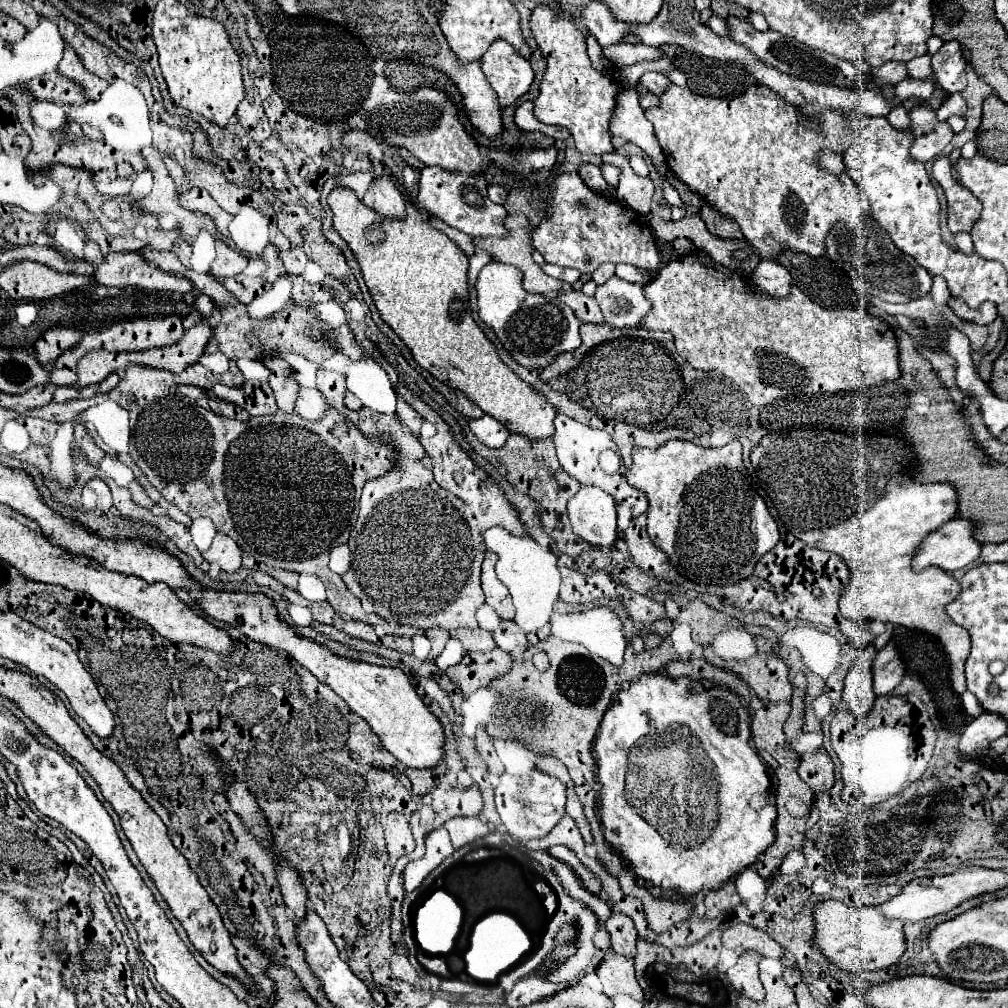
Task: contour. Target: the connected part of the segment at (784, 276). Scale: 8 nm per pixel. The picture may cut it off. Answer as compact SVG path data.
M760 261L758 267L752 271L752 281L770 295L788 295L792 277L780 263Z

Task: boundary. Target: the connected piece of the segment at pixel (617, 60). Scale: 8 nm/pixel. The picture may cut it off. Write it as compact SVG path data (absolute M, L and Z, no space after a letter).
M618 43L618 47L604 47L602 49L604 57L616 65L616 67L622 67L622 65L634 65L634 63L640 63L644 59L648 61L658 61L664 57L664 53L658 49L658 47L646 47L646 45L632 45L632 43Z

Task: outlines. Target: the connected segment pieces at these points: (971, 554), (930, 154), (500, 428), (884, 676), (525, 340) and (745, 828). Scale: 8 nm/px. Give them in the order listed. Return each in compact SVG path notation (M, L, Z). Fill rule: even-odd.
M954 517L922 541L914 557L914 569L920 571L928 565L936 565L952 573L976 563L980 559L982 543L976 541L974 533L974 521Z
M926 103L916 105L908 115L910 115L910 129L916 137L912 145L912 157L920 163L938 157L954 135L950 125L946 121L938 121L936 109L928 107Z
M484 415L484 417L480 417L480 419L470 421L470 429L472 429L472 433L474 433L484 445L488 445L488 447L492 447L492 449L502 447L502 445L506 443L506 439L510 437L510 431L508 431L500 421L496 421L496 419L490 417L490 415Z
M890 641L884 649L878 651L876 661L874 661L874 669L872 669L874 693L876 695L890 695L896 689L896 685L902 681L904 673L906 673L904 661L898 655L896 643Z
M496 261L486 265L480 271L476 283L478 313L480 319L494 329L498 339L504 343L504 347L512 353L512 357L520 365L544 369L556 355L580 347L582 341L578 329L582 321L560 299L528 293L522 287L522 277L524 277L522 271L512 265Z
M644 673L640 679L630 681L604 713L594 747L598 767L596 779L602 785L600 821L604 825L606 841L620 853L620 857L634 865L634 873L644 879L646 887L662 891L664 897L674 899L692 897L702 889L718 889L724 881L750 867L758 855L772 845L776 807L769 802L767 794L762 795L762 791L768 791L770 787L770 777L766 763L748 741L750 713L742 705L740 697L720 685L706 689L700 683L692 683L688 677L670 679L660 673ZM644 737L664 737L668 745L676 745L676 749L680 749L680 761L688 761L688 765L692 765L692 773L688 773L688 817L692 817L696 845L668 845L668 841L664 841L664 833L660 833L660 829L652 829L652 825L648 825L648 821L628 805L628 797L624 797L624 781L628 781L628 753L632 753L632 745L636 745L636 741L644 741Z

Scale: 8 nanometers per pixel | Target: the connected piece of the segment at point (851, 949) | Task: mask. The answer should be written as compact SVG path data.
M828 899L820 901L814 911L814 925L816 933L812 945L834 965L850 973L862 971L876 971L894 965L900 955L906 951L904 933L900 921L884 921L880 915L874 913L874 907L846 907L842 901Z

